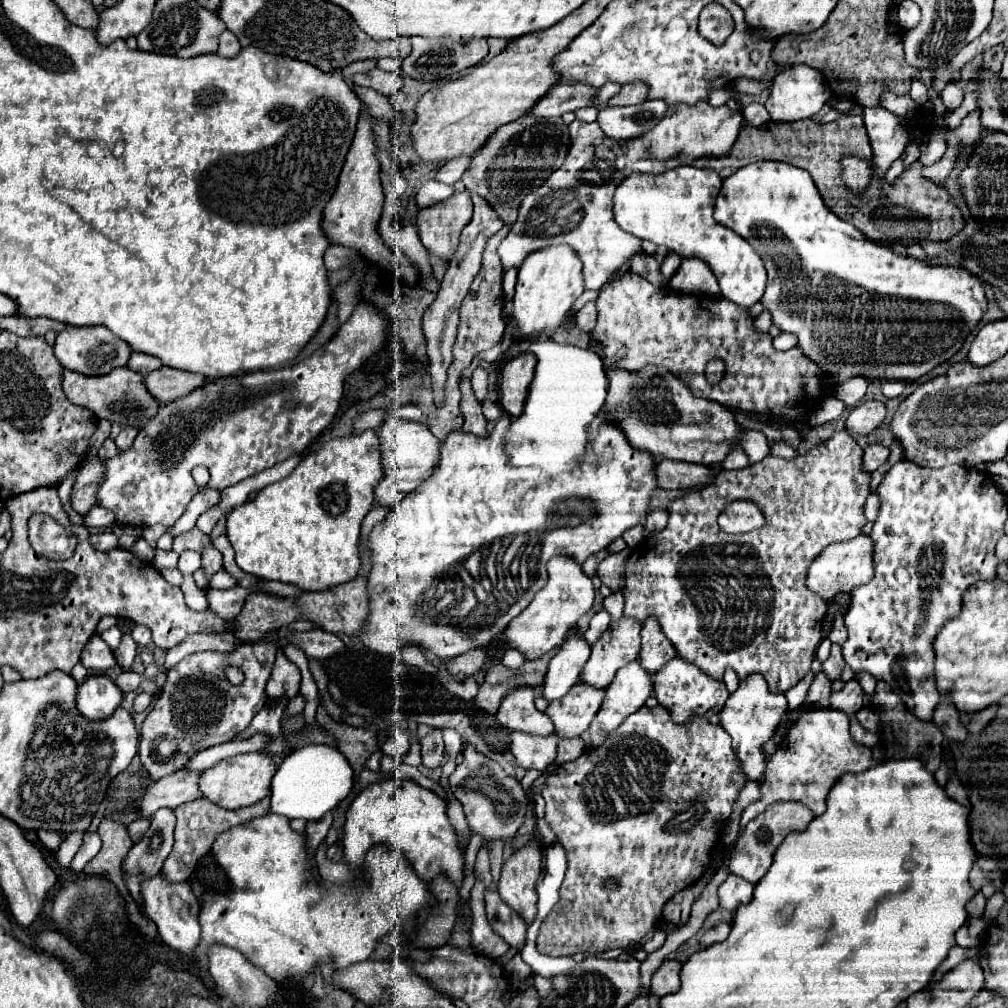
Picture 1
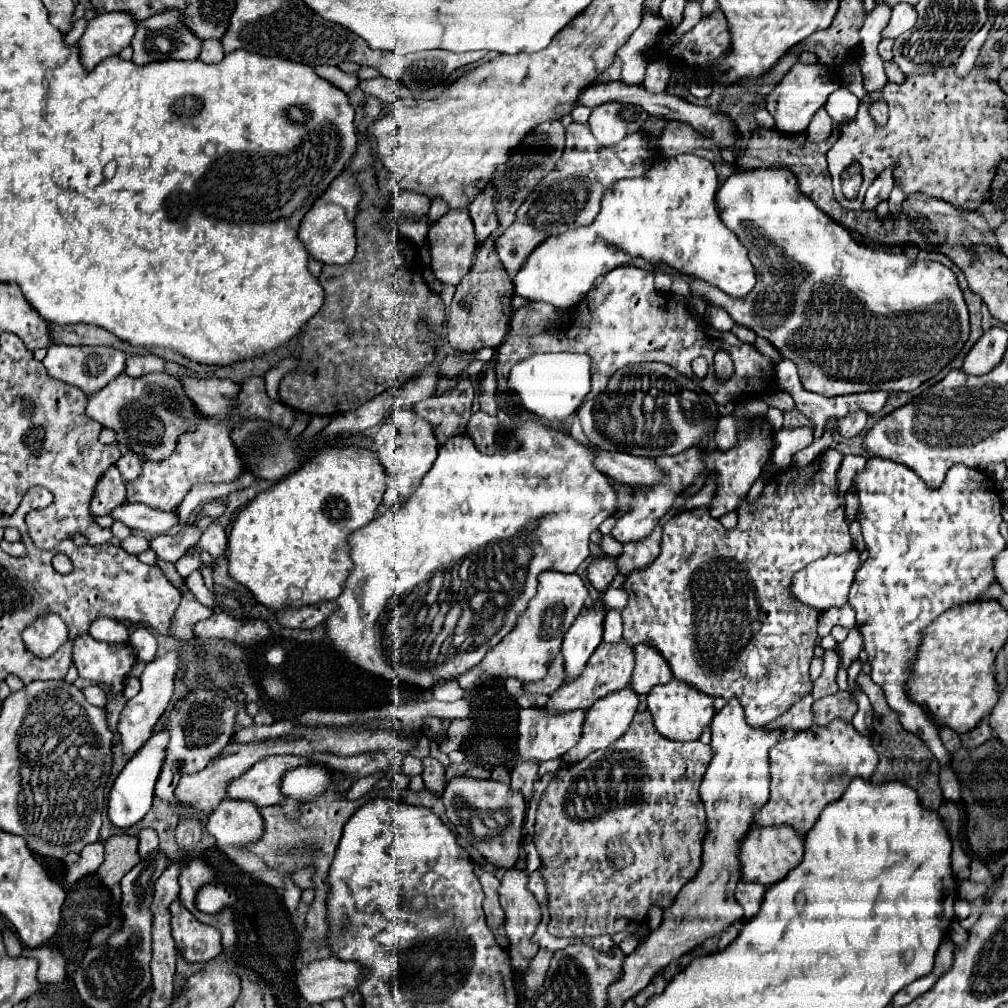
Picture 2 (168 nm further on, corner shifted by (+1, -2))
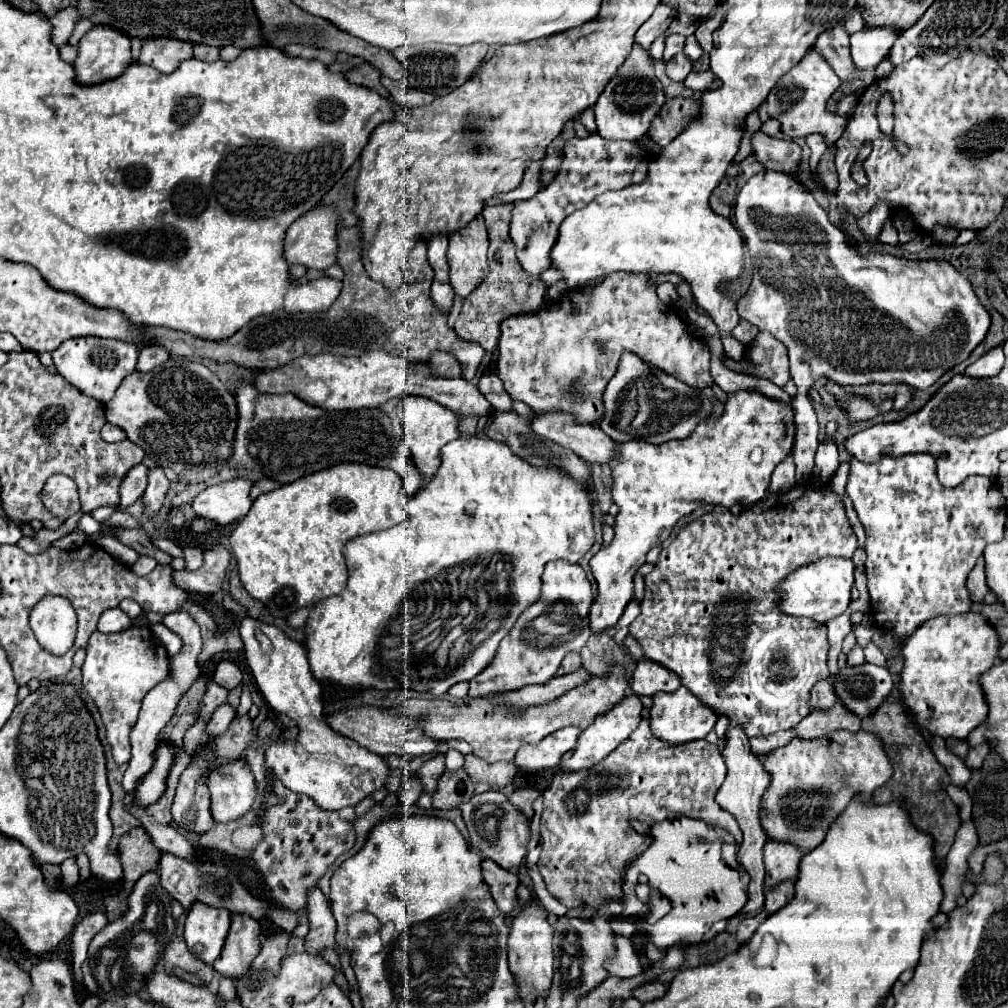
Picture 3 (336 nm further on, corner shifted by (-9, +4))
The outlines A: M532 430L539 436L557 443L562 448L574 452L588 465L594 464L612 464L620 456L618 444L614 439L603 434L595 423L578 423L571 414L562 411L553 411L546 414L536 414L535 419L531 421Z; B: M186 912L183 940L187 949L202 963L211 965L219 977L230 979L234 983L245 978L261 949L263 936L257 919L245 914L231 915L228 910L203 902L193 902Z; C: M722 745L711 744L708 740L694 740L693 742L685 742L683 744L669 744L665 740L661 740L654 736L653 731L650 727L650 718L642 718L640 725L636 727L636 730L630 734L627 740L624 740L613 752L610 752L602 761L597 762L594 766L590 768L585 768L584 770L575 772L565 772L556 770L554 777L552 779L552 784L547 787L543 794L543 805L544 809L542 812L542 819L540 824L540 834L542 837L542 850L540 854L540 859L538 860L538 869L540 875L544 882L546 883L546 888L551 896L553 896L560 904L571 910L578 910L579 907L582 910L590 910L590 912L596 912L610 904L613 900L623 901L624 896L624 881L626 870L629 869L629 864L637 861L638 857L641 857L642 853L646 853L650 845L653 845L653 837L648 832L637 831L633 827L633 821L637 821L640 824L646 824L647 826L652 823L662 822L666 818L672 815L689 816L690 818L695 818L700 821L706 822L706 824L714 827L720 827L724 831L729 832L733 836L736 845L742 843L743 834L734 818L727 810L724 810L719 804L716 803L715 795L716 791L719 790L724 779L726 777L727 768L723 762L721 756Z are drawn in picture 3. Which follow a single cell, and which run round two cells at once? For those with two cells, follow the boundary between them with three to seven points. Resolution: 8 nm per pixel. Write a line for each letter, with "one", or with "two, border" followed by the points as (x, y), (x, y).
A: one
B: two, border (231, 915), (229, 929), (223, 946), (211, 965)
C: one

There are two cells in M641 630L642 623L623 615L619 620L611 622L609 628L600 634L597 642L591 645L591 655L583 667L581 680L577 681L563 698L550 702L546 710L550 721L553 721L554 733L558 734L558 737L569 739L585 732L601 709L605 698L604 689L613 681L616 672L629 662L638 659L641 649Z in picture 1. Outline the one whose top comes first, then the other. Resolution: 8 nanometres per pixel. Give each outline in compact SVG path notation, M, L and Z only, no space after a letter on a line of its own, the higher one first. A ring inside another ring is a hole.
M625 615L621 616L619 620L611 622L609 628L600 634L597 642L591 645L591 655L583 667L580 677L583 683L593 686L594 689L607 688L619 669L638 659L641 649L641 630L642 623Z
M582 680L577 681L563 698L549 703L546 714L550 721L553 721L554 733L558 734L560 738L566 737L567 739L580 736L601 709L604 698L604 689L594 689L593 686L586 685Z

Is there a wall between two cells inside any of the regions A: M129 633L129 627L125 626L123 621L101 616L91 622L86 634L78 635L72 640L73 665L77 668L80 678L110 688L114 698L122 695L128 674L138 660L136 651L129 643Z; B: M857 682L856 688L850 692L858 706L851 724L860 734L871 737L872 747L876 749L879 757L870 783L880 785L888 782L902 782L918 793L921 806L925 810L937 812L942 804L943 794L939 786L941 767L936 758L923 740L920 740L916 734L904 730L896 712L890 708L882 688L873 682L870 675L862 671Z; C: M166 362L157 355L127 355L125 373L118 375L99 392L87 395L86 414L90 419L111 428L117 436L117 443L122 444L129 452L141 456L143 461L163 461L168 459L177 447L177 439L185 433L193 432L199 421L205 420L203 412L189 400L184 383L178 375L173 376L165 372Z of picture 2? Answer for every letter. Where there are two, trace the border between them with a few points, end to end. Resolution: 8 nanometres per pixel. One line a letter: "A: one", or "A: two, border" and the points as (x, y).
A: two, border (87, 633), (97, 639), (110, 643), (128, 642)
B: two, border (858, 684), (867, 696), (872, 708), (872, 729), (870, 735)
C: two, border (164, 372), (155, 371), (138, 377), (131, 377), (125, 373)

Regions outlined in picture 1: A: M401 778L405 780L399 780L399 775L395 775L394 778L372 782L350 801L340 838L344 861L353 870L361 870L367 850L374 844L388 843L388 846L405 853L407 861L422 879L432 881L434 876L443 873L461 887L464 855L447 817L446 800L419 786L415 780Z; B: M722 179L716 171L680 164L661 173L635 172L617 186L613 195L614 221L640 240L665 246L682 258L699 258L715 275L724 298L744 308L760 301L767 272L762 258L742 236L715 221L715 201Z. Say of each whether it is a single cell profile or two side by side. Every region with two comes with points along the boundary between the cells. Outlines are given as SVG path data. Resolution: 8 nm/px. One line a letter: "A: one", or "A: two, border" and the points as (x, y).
A: one
B: one

